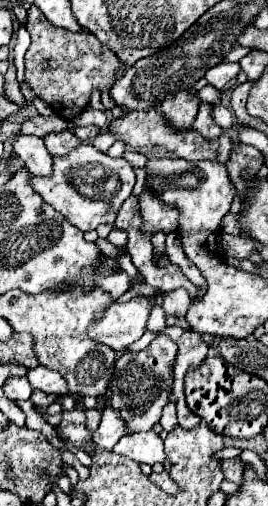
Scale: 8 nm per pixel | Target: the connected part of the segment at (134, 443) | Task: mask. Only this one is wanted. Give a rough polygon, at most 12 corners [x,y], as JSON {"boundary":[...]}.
{"boundary":[[154,431],[124,435],[112,451],[136,463],[164,463]]}

